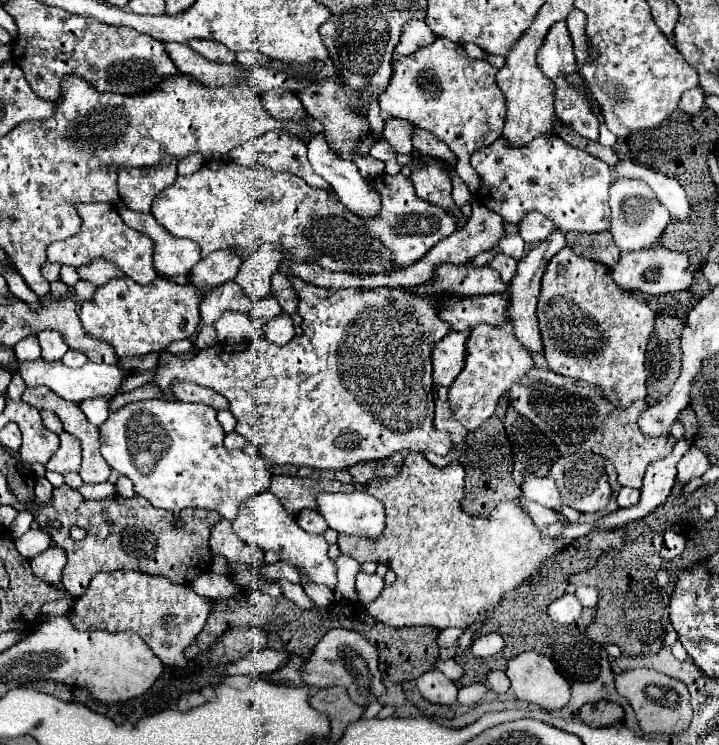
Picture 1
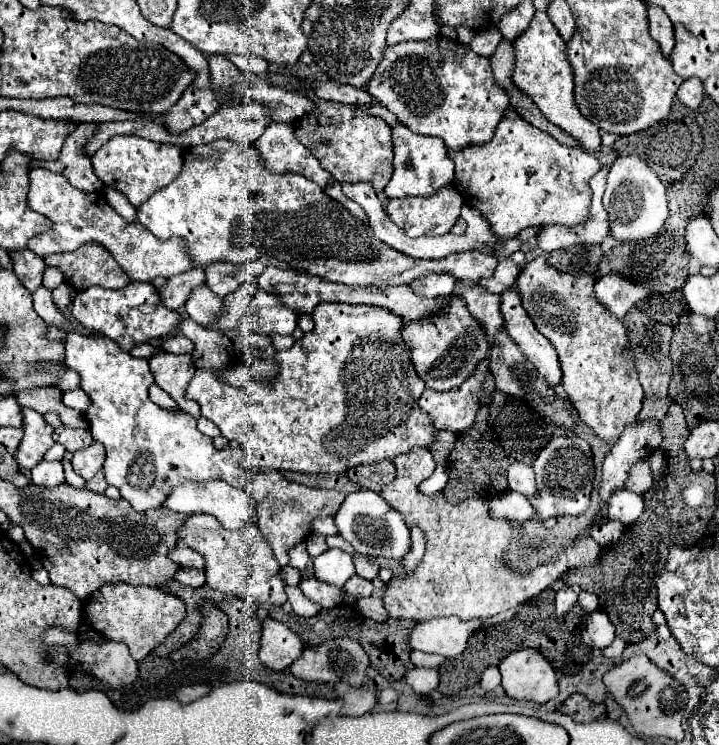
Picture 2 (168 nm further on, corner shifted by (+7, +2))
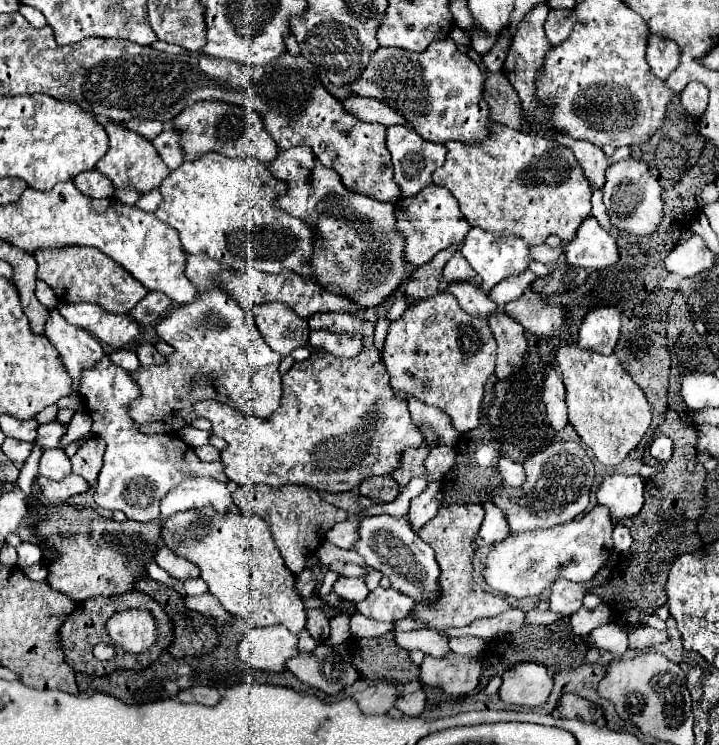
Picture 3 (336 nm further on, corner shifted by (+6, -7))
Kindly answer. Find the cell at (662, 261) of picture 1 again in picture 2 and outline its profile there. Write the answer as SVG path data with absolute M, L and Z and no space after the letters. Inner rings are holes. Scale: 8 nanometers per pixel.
M617 274L599 278L593 288L593 296L615 318L621 318L629 310L629 304L643 300L649 292L651 292L651 288L647 284L633 284L627 278L621 278Z

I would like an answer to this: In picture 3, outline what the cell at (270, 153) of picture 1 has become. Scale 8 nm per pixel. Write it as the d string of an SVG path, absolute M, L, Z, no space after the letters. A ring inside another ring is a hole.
M292 147L280 151L270 163L270 171L276 179L288 183L288 193L280 199L278 207L306 219L310 227L318 233L318 243L314 249L312 265L318 275L318 283L334 293L344 293L358 305L372 309L384 303L398 285L402 285L410 275L406 275L404 261L404 239L396 233L392 203L374 201L366 195L348 191L340 175L328 167L322 167L320 159L310 151L310 147Z

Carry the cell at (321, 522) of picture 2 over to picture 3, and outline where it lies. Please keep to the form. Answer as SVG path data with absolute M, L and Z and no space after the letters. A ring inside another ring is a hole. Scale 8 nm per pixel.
M350 517L346 519L344 523L338 523L334 525L328 533L326 533L326 539L330 543L334 543L336 547L340 549L352 549L352 545L356 543L358 535L356 535L356 529L358 529L358 517Z

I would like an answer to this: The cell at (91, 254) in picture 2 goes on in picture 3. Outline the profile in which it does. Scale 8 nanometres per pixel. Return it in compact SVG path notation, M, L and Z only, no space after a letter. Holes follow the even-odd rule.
M62 247L54 251L42 249L34 257L38 261L36 277L46 281L62 303L88 301L102 305L112 313L128 313L148 293L148 289L140 281L128 275L126 269L122 269L114 259L110 259L96 247Z

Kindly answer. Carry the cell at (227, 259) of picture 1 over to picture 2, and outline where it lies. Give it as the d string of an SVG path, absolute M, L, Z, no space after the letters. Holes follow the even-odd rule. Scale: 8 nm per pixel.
M199 266L199 268L193 268L185 274L169 278L167 284L157 290L157 294L161 296L163 306L177 310L179 306L183 306L187 302L193 286L201 286L201 284L205 284L205 276L203 276L203 268Z

